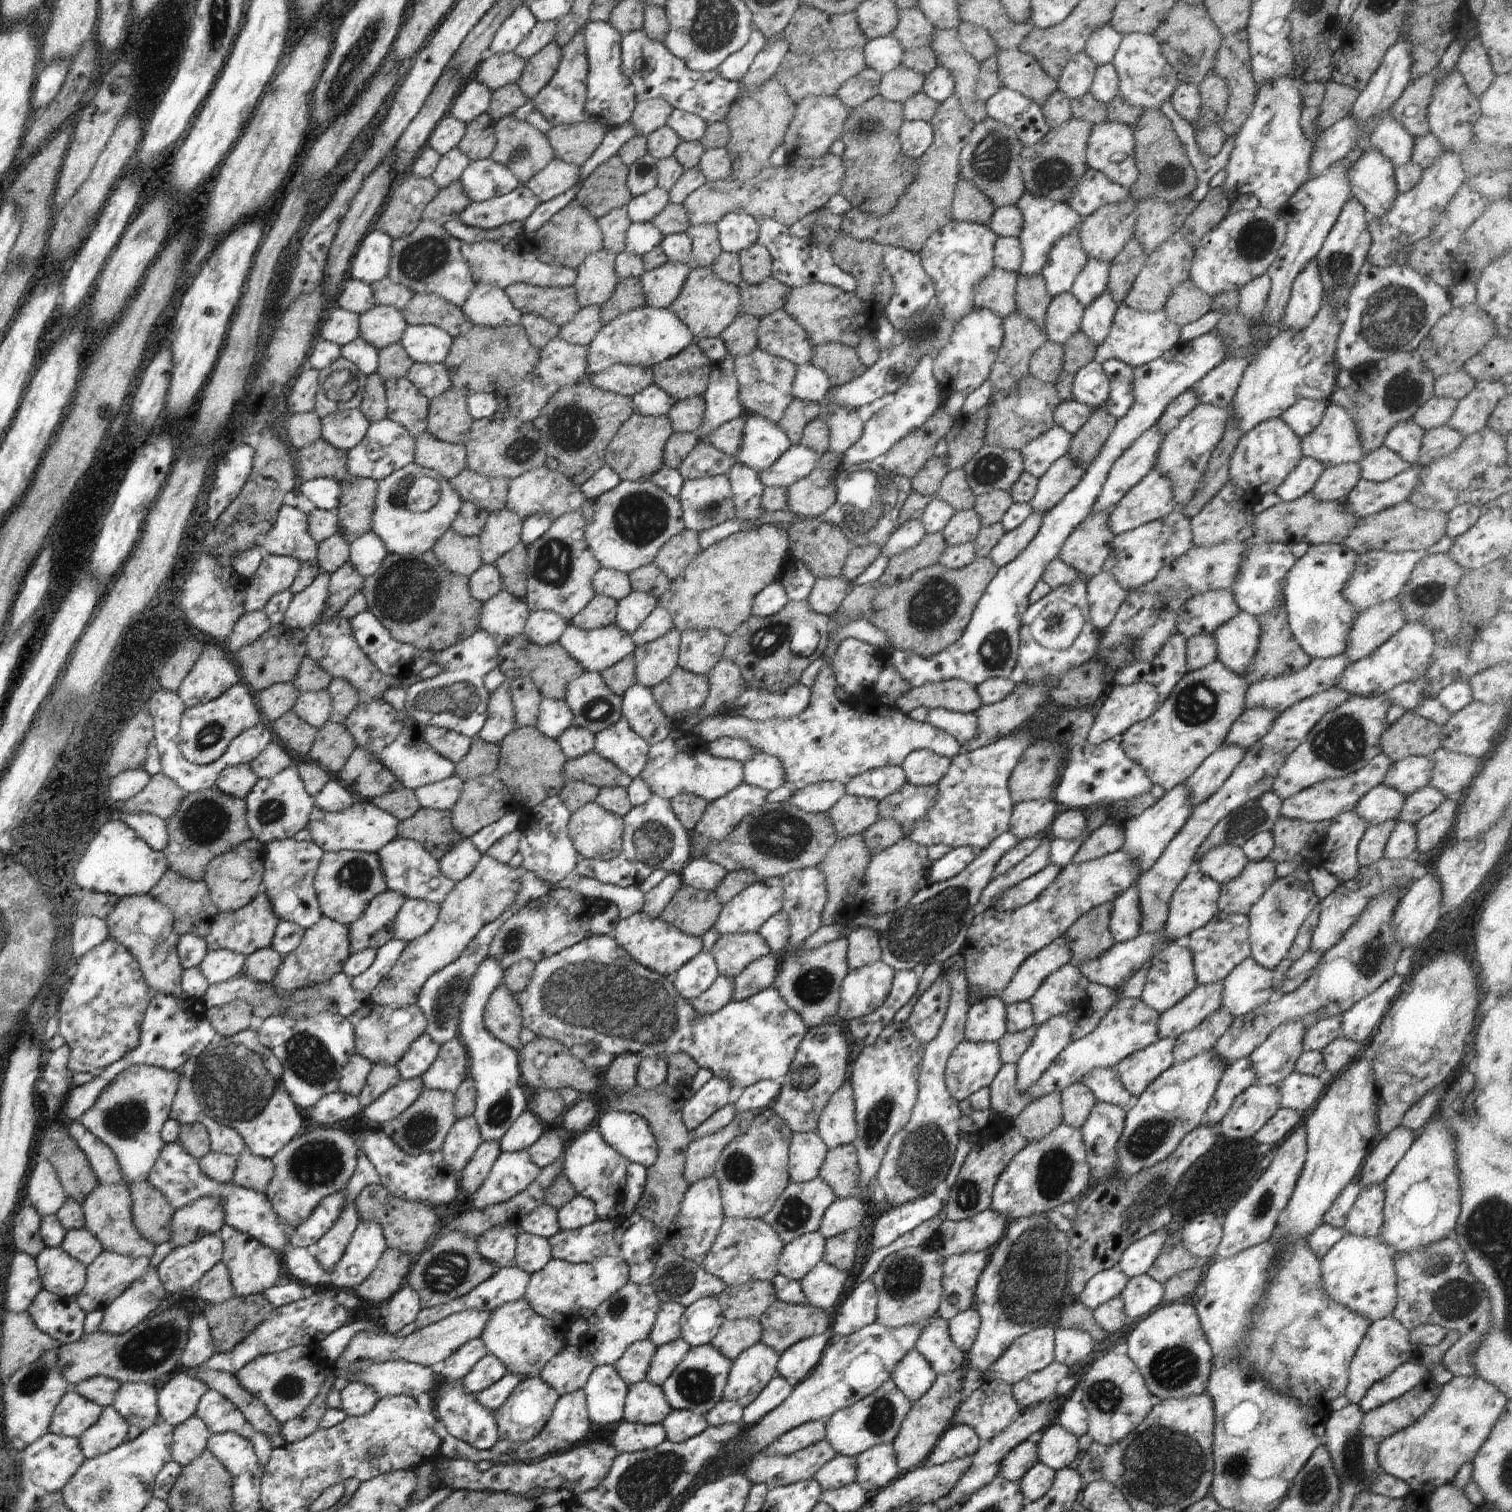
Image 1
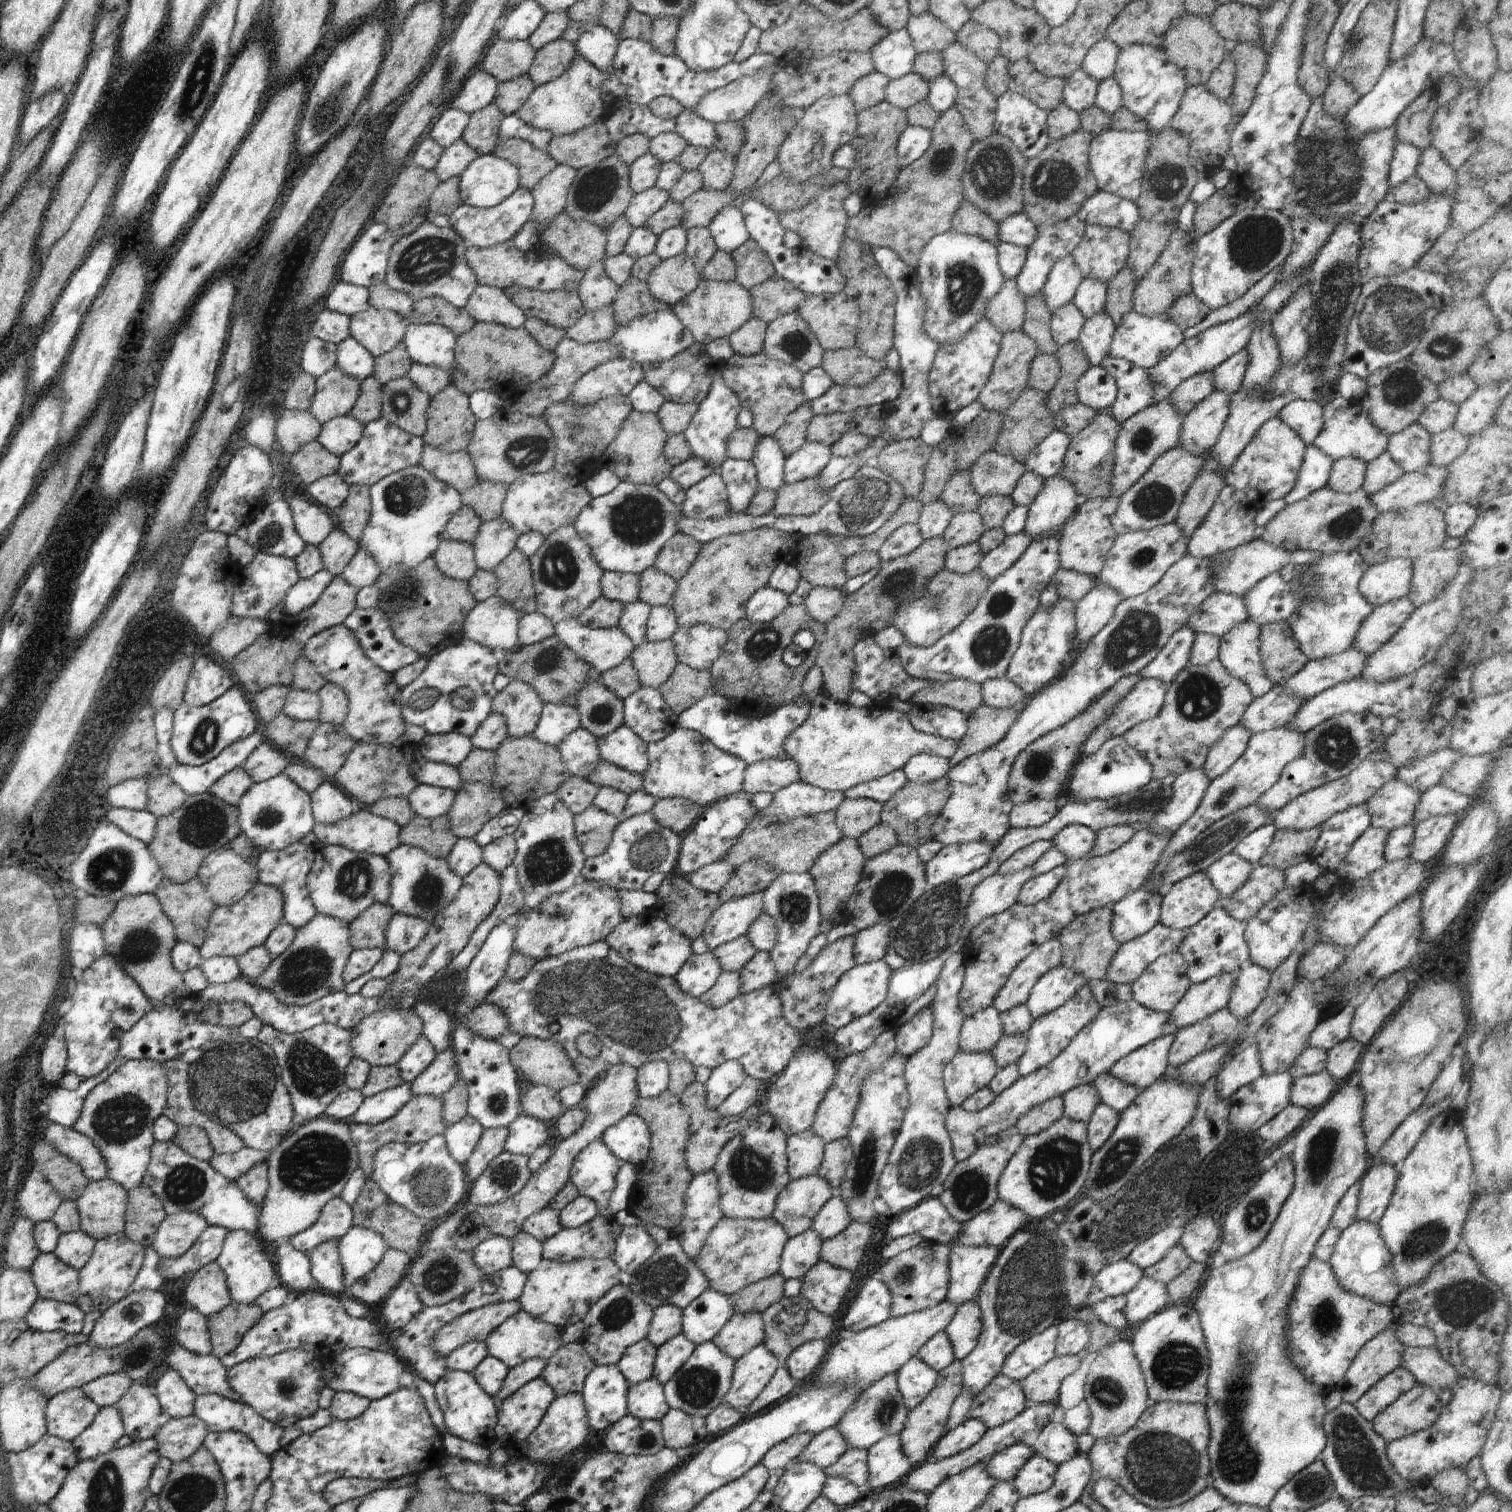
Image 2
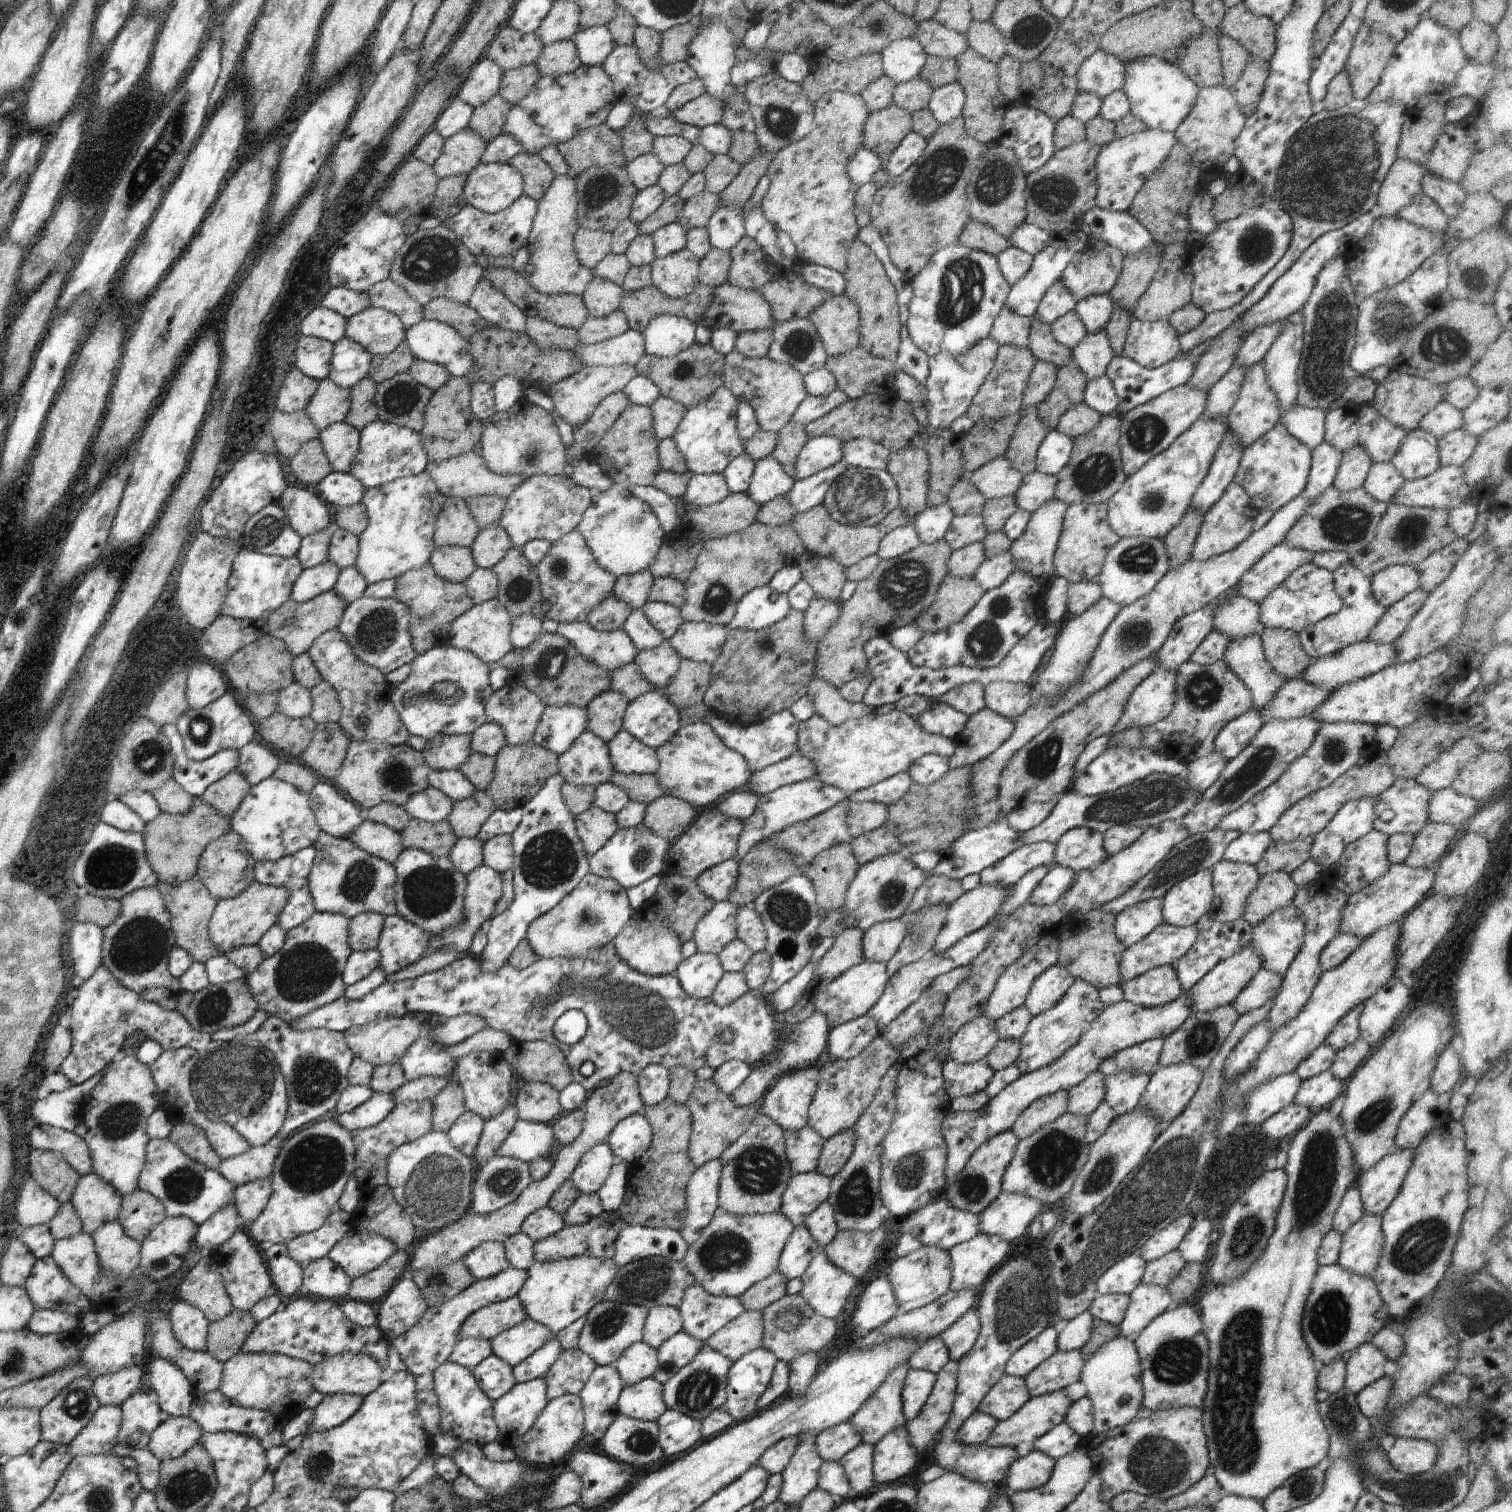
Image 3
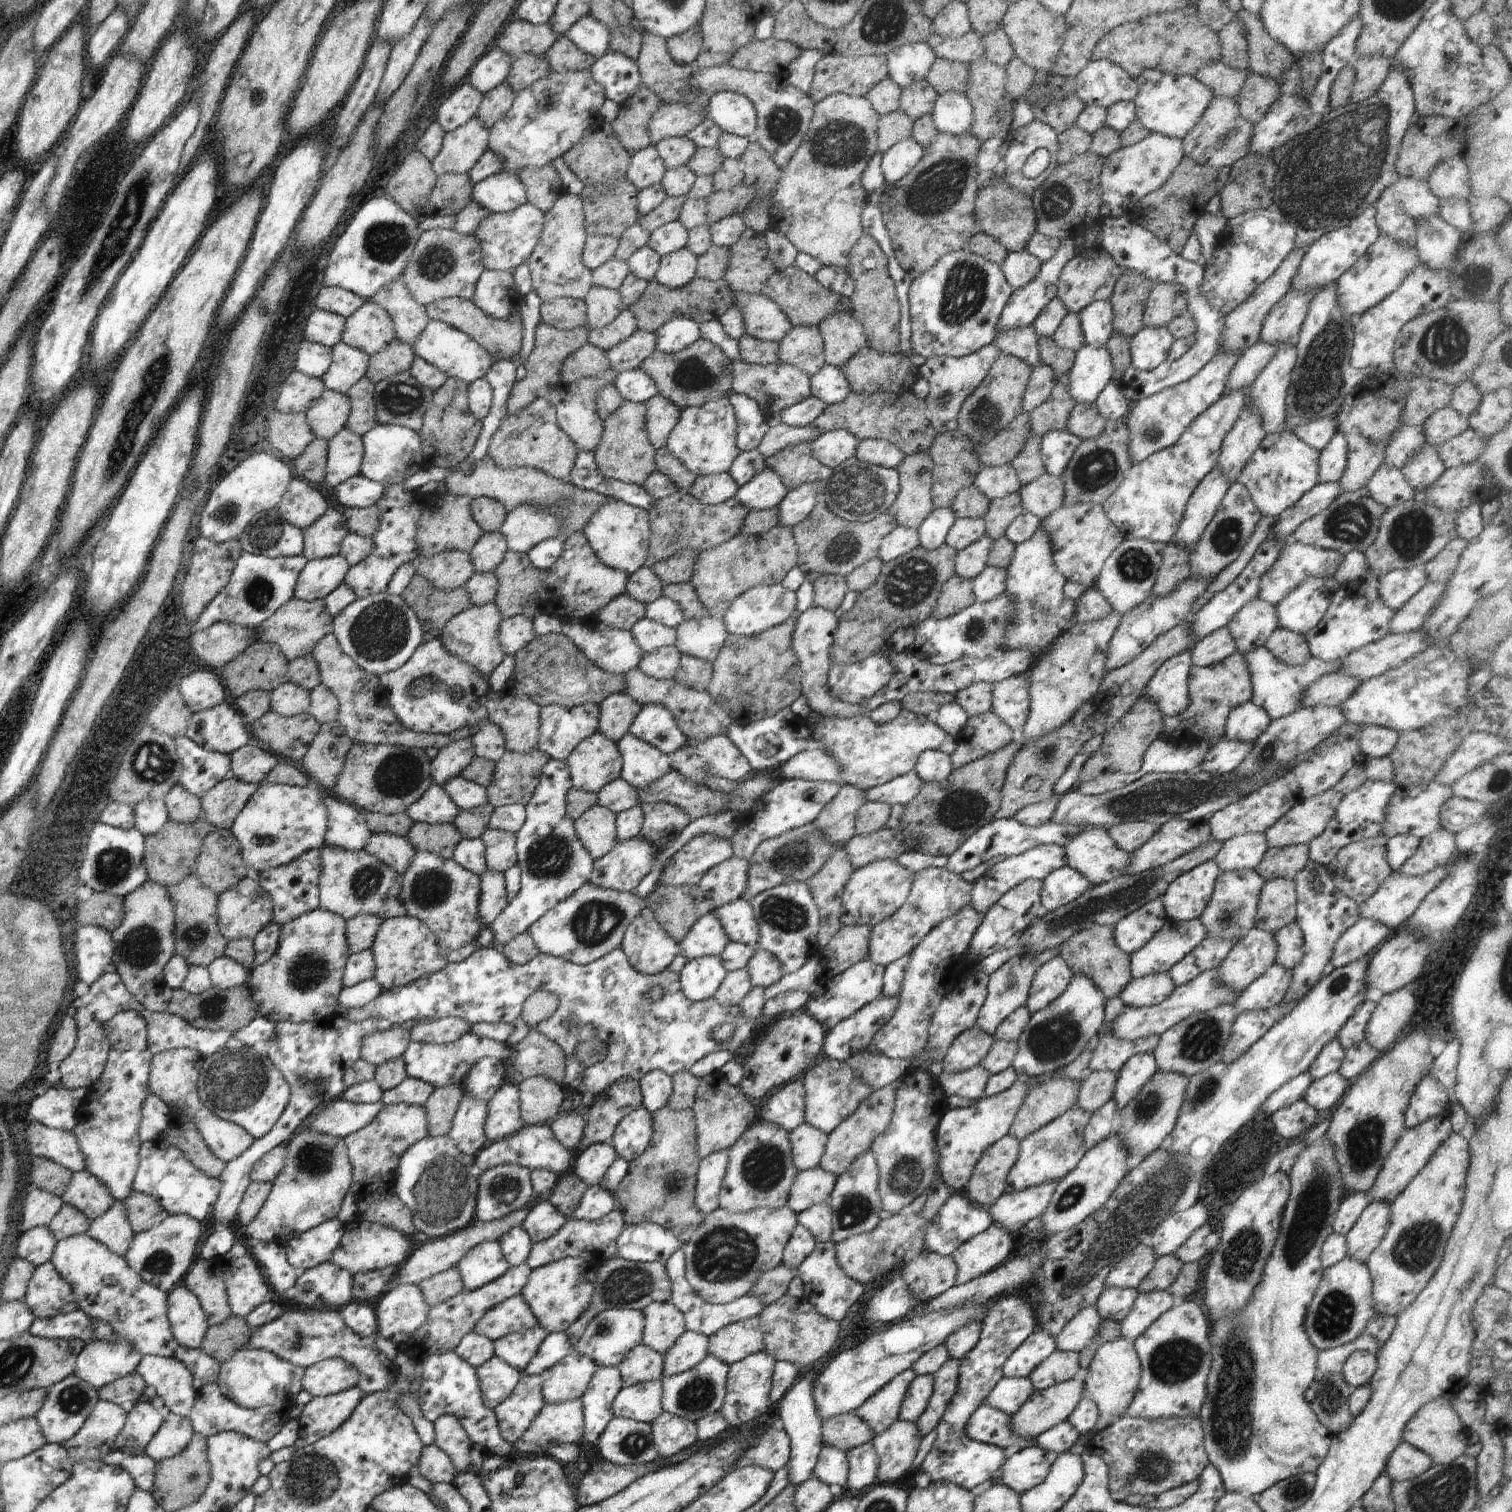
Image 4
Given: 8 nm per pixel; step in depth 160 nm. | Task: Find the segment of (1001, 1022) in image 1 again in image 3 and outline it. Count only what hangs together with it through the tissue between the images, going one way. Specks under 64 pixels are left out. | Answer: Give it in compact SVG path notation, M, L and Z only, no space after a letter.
M982 1014L953 1033L948 1058L961 1063L978 1062L992 1052L998 1039L996 1022Z

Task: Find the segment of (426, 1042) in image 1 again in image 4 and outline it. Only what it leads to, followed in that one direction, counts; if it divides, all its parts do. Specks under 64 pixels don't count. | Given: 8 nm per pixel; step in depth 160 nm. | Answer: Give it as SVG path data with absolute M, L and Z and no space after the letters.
M470 1032L462 1035L458 1040L450 1044L437 1045L410 1041L401 1057L404 1060L408 1077L423 1080L434 1088L438 1088L448 1085L461 1086L462 1080L468 1074L470 1068L481 1058L494 1057L502 1061L506 1060L510 1055L511 1049L509 1045L493 1041L492 1039L480 1038Z

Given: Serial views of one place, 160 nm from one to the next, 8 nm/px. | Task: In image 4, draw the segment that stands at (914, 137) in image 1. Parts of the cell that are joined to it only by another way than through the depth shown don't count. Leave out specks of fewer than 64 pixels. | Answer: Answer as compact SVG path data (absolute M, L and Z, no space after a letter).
M914 139L898 142L887 150L881 160L881 169L888 184L894 184L906 176L924 156L924 148Z

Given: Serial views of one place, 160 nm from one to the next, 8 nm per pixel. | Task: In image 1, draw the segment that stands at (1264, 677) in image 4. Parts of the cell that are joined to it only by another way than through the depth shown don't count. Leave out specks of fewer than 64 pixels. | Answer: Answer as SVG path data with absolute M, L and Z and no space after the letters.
M1238 612L1237 616L1216 628L1213 636L1217 643L1217 660L1230 672L1244 677L1259 650L1260 626L1257 618Z

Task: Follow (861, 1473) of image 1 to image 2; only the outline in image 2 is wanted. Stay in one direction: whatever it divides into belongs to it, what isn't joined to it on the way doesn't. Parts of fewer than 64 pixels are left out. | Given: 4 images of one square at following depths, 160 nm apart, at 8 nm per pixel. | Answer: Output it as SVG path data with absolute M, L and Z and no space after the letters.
M890 1435L873 1444L867 1454L869 1468L868 1488L880 1490L882 1486L896 1484L906 1476L913 1464L902 1452L899 1435Z

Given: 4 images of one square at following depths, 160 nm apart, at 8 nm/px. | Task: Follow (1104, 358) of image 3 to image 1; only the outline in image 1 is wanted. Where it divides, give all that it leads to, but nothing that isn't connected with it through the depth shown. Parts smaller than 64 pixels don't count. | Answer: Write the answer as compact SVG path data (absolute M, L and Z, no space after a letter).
M1106 289L1092 304L1084 308L1080 331L1092 340L1094 346L1106 340L1119 306Z

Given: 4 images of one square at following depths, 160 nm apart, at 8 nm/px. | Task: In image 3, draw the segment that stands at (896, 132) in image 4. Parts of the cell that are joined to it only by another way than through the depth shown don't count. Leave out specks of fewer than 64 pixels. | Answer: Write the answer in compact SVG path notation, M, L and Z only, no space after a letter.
M892 104L870 112L864 123L863 147L873 150L885 167L894 149L911 130L911 113Z

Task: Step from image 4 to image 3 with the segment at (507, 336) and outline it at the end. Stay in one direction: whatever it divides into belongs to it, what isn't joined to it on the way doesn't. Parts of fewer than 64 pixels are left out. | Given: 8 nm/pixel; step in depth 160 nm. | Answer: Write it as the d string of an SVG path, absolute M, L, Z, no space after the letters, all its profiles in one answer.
M438 297L423 306L423 318L452 326L465 339L490 326L469 304Z

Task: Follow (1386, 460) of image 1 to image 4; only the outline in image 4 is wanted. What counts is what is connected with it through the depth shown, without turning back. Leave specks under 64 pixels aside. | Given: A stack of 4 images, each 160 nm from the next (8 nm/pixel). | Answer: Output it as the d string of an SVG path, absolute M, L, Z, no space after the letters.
M1382 463L1367 482L1370 496L1386 508L1412 500L1416 491L1399 468Z

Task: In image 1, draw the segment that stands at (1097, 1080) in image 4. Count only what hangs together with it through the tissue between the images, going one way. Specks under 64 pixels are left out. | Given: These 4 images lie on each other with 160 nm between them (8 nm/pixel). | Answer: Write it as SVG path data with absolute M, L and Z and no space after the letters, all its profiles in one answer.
M1072 1084L1061 1094L1063 1123L1074 1128L1081 1128L1097 1104L1091 1089L1086 1084Z

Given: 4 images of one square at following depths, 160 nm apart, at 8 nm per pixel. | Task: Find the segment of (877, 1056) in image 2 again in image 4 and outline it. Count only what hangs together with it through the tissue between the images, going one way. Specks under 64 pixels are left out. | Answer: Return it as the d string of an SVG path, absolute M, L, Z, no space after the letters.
M830 1057L811 1066L800 1078L805 1086L805 1122L827 1135L838 1128L843 1120L852 1116L860 1103L874 1091L866 1081L855 1075L855 1070L846 1061L840 1062Z

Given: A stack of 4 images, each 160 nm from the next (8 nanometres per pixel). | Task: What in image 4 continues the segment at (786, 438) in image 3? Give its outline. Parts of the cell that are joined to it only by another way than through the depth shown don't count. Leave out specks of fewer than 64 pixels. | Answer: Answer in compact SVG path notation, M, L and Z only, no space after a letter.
M810 442L784 448L765 459L765 466L770 467L780 478L787 490L794 490L804 483L820 480L818 471L822 465L814 456Z

